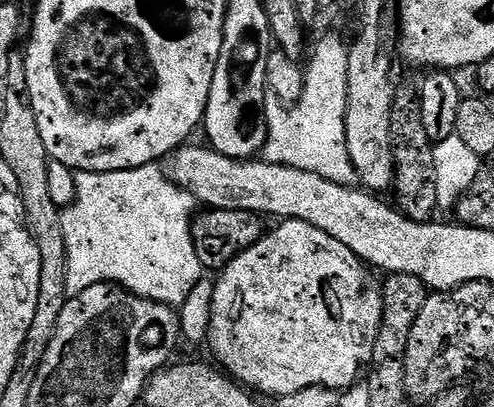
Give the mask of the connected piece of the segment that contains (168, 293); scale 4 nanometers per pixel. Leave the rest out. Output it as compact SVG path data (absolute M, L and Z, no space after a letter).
M159 165L109 173L76 171L75 180L75 199L61 211L69 265L68 296L85 293L85 289L98 283L114 283L135 295L179 309L182 338L186 342L206 342L215 282L212 278L199 280L205 275L205 269L197 257L197 249L193 249L191 236L191 225L197 214L194 196L168 179L166 170Z

